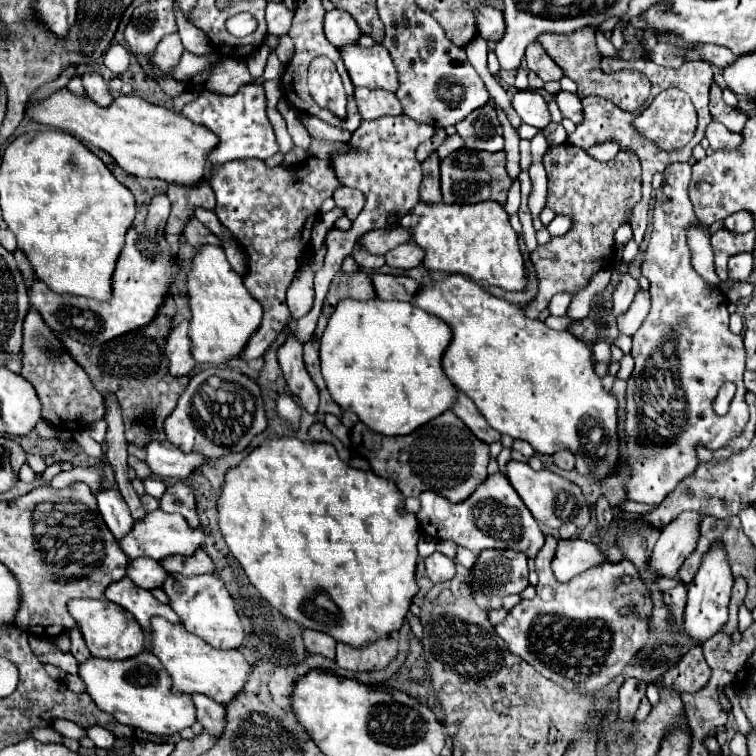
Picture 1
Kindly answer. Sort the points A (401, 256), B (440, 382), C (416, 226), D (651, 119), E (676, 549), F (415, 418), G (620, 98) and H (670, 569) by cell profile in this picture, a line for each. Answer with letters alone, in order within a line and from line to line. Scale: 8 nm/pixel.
A
B F
C
D
E H
G

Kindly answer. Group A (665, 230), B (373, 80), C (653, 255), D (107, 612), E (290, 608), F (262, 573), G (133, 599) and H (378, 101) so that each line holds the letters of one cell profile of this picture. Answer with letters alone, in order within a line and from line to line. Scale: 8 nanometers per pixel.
A C
B
D
E F
G
H

